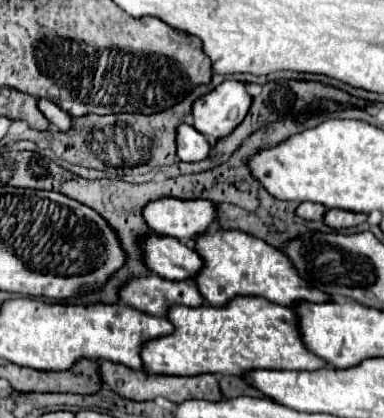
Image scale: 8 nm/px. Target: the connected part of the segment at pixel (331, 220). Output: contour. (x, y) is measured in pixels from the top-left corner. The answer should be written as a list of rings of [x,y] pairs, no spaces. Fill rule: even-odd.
[[[327,209],[323,217],[325,225],[331,229],[347,229],[347,227],[357,227],[367,221],[367,215],[355,215],[353,211],[339,211],[339,209]]]

